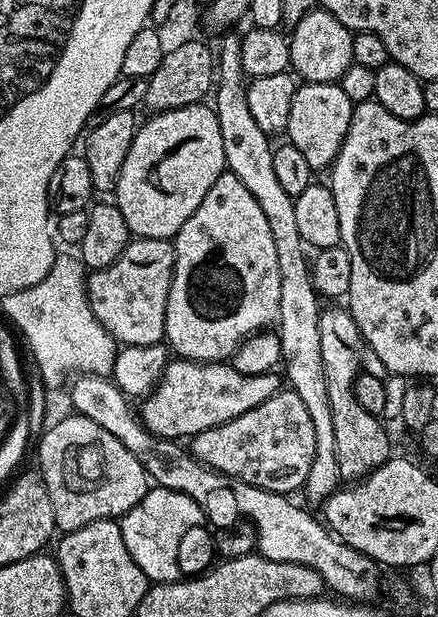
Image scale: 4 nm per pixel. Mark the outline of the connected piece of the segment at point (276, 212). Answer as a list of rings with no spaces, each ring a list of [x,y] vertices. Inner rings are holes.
[[[228,32],[217,47],[215,65],[215,84],[213,108],[217,112],[219,127],[223,136],[223,151],[226,168],[247,187],[254,195],[255,201],[263,210],[263,215],[270,224],[272,239],[275,244],[275,255],[278,256],[280,301],[277,320],[277,334],[280,339],[280,351],[285,368],[285,379],[290,390],[303,400],[311,423],[315,430],[315,457],[311,470],[303,486],[308,497],[322,502],[330,494],[337,491],[341,483],[339,465],[335,456],[335,429],[332,426],[331,407],[327,398],[326,375],[323,370],[322,347],[319,338],[318,319],[321,314],[319,295],[314,291],[313,280],[310,279],[310,262],[305,244],[296,226],[293,198],[287,195],[276,178],[273,145],[270,136],[256,126],[251,111],[248,110],[246,95],[247,78],[242,69],[241,37],[236,32]]]

